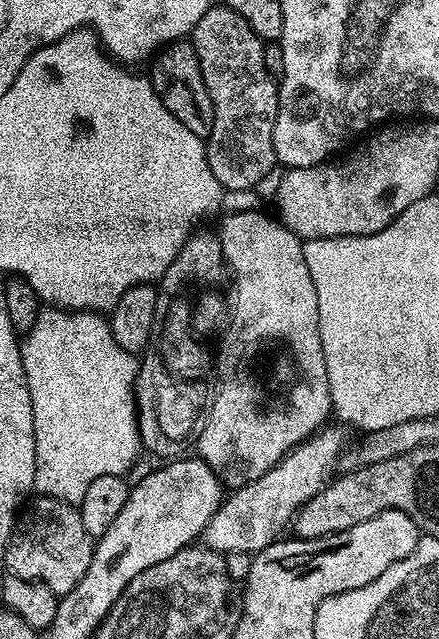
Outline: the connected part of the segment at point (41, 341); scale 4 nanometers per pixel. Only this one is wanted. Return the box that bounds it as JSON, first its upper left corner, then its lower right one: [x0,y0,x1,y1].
[20,309,143,504]

